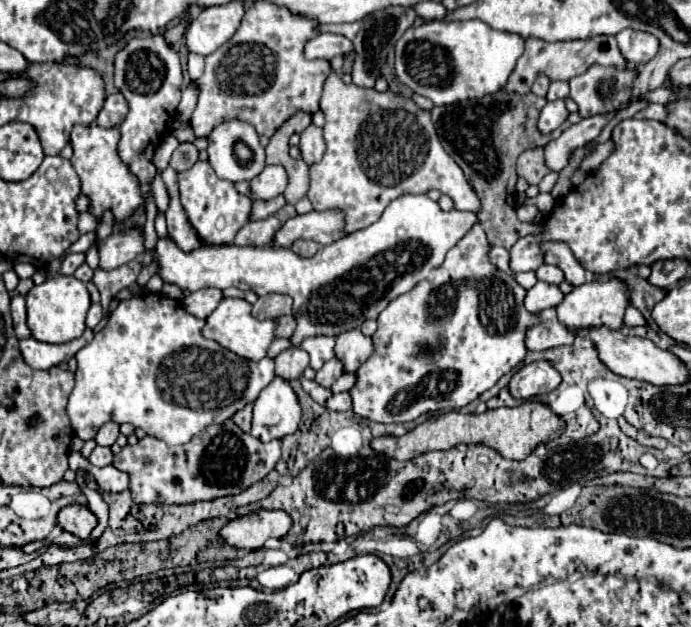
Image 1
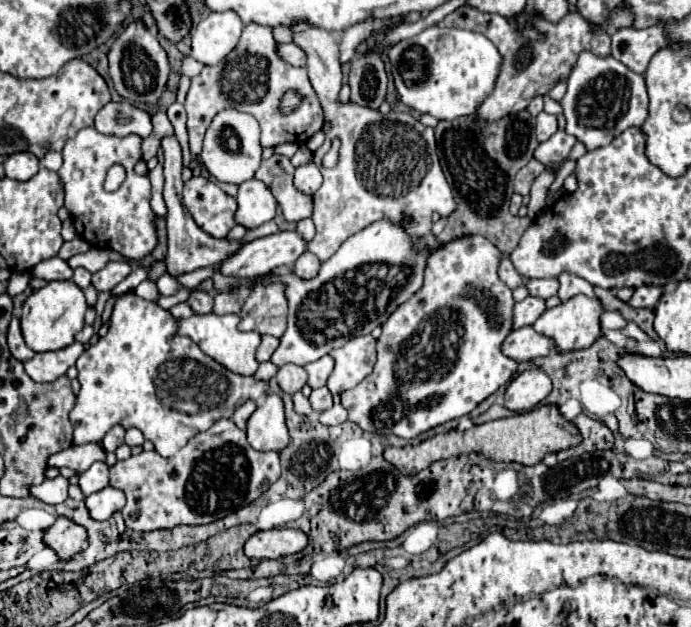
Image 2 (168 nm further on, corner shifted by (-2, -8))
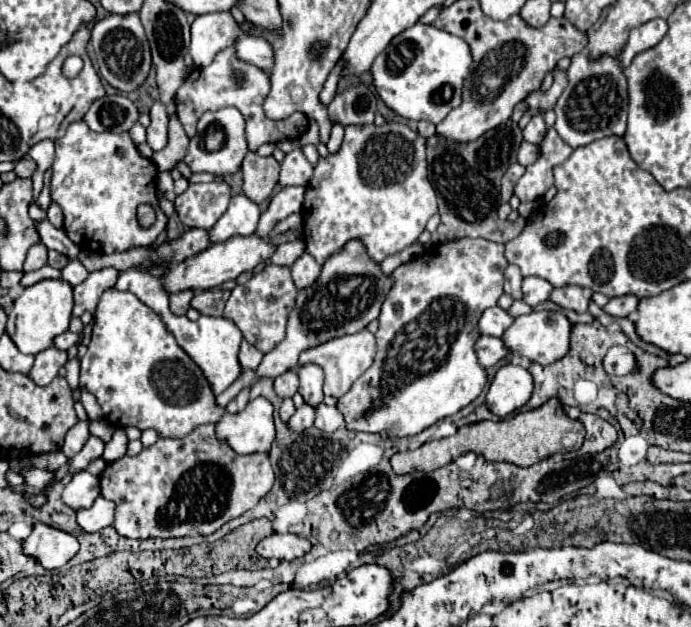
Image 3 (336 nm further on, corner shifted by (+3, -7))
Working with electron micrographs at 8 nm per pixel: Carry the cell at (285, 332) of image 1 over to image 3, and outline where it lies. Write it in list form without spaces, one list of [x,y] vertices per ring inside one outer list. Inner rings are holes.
[[[243,341],[243,343],[241,343],[239,361],[241,361],[241,365],[243,365],[243,367],[257,369],[257,365],[261,363],[261,359],[263,359],[263,353],[261,353],[257,347],[253,347],[253,345],[251,345],[251,343],[247,343],[247,341]]]

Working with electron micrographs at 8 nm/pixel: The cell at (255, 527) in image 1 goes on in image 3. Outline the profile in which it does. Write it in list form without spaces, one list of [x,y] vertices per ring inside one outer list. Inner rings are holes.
[[[273,533],[265,539],[259,541],[259,545],[255,547],[257,553],[265,559],[297,559],[301,555],[305,555],[311,549],[311,543],[305,537],[299,537],[295,533]]]

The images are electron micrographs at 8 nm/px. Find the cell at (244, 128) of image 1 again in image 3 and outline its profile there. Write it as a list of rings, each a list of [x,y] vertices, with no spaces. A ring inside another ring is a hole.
[[[223,107],[223,109],[217,109],[217,111],[207,111],[199,119],[197,135],[189,143],[189,149],[187,149],[187,155],[185,155],[185,163],[191,167],[193,173],[207,171],[207,173],[213,173],[213,175],[233,175],[235,171],[241,169],[241,163],[243,163],[247,153],[249,153],[249,149],[247,149],[247,139],[245,139],[245,119],[243,119],[241,111],[235,109],[235,107]],[[207,129],[225,131],[225,143],[223,143],[223,147],[219,151],[207,151],[203,147],[203,133]]]

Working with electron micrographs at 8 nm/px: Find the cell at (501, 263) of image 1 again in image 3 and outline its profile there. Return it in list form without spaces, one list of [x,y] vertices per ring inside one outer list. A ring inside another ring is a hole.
[[[509,265],[505,269],[505,293],[511,295],[513,299],[521,299],[521,281],[523,275],[517,269],[517,265]]]

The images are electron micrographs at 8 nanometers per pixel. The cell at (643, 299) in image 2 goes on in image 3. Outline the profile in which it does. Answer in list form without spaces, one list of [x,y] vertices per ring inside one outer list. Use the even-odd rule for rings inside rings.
[[[621,295],[621,297],[613,297],[603,309],[605,309],[605,313],[609,313],[613,317],[627,317],[637,309],[637,305],[639,305],[639,297]]]

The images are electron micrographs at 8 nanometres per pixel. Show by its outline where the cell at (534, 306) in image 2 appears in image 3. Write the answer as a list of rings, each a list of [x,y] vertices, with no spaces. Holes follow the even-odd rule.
[[[495,305],[495,307],[485,309],[485,313],[481,315],[479,329],[481,329],[483,335],[501,337],[511,327],[513,321],[515,321],[515,317],[511,317],[507,309],[501,309],[499,305]]]

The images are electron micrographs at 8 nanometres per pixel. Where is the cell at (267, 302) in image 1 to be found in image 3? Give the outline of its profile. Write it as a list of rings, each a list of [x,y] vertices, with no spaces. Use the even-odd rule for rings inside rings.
[[[269,263],[263,271],[255,273],[245,285],[237,285],[225,305],[223,317],[231,319],[243,333],[245,341],[255,345],[259,351],[271,351],[285,337],[287,313],[293,309],[297,287],[291,279],[289,267],[277,267]]]

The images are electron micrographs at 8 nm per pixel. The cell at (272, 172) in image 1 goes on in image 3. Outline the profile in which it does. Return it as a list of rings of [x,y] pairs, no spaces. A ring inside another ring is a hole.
[[[245,193],[233,195],[229,209],[215,223],[215,227],[209,229],[211,241],[221,243],[235,235],[253,235],[257,231],[259,219],[261,219],[259,203],[251,201]]]

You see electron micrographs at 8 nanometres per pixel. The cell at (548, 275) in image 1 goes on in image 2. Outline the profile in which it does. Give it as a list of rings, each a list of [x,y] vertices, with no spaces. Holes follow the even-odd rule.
[[[542,278],[542,280],[528,280],[526,288],[530,292],[530,296],[534,298],[542,298],[548,300],[550,296],[556,296],[558,292],[558,280],[556,278]]]

